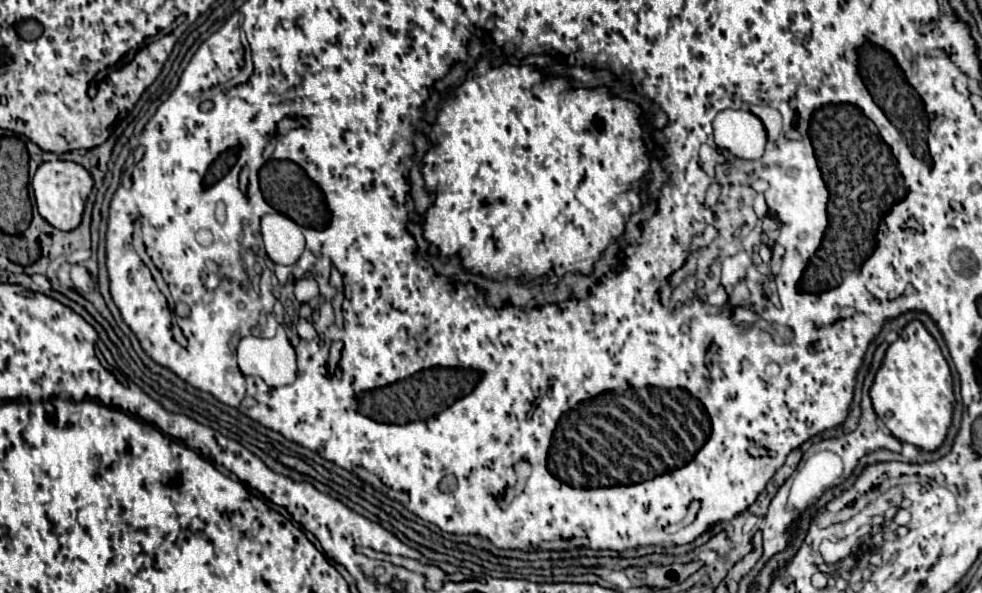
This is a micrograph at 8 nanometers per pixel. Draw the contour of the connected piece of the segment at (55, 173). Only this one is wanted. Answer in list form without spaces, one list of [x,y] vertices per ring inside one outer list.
[[[45,161],[39,165],[35,177],[33,177],[33,191],[37,201],[39,215],[61,231],[71,231],[81,223],[85,201],[91,193],[93,179],[85,167],[71,161]]]

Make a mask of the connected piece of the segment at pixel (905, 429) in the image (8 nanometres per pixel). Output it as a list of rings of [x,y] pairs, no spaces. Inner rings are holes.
[[[911,321],[887,349],[871,387],[871,399],[877,417],[899,441],[911,443],[923,451],[937,451],[945,443],[955,409],[953,377],[937,341],[923,323]]]

